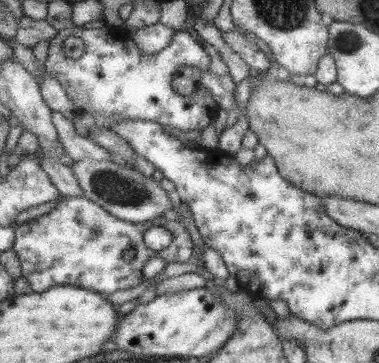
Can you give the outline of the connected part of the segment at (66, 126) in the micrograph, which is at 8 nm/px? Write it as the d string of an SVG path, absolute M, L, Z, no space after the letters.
M52 112L52 123L56 129L56 134L58 135L64 153L72 160L79 161L85 158L92 159L95 162L103 161L103 159L110 160L110 153L106 149L99 147L87 136L79 136L73 121L63 117L61 113Z

